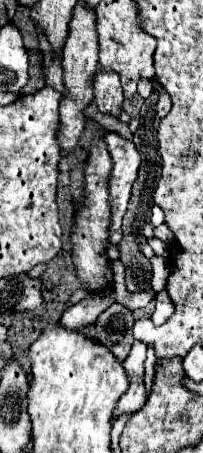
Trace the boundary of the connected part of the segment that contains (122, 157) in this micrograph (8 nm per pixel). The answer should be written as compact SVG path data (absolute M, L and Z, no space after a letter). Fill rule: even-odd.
M109 132L105 134L107 148L113 158L113 172L109 178L109 204L113 212L113 222L109 228L109 240L111 244L119 244L123 238L121 232L121 220L127 210L127 202L131 198L131 186L137 180L137 170L141 164L139 152L133 142Z

